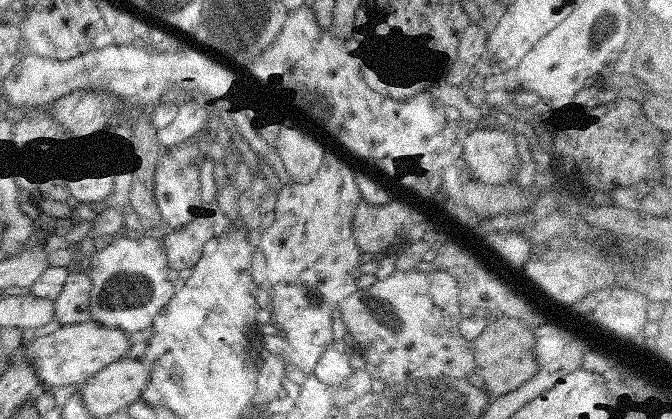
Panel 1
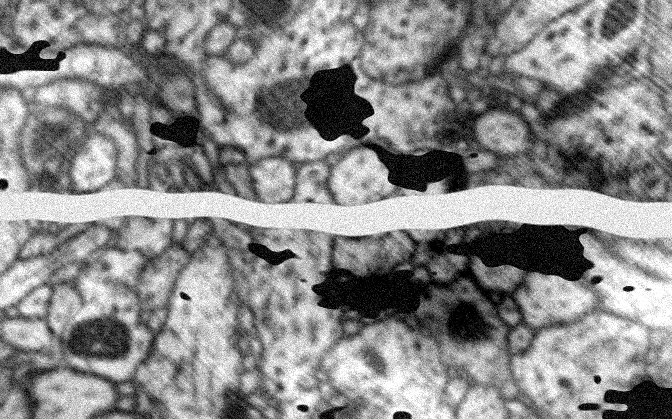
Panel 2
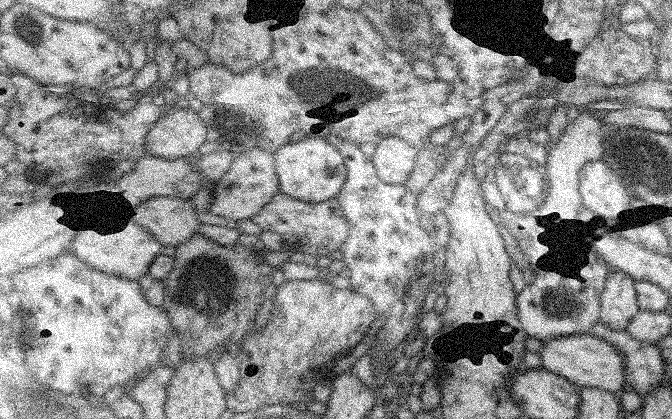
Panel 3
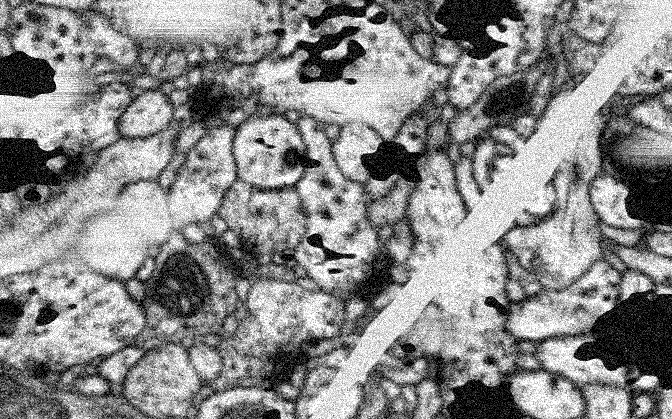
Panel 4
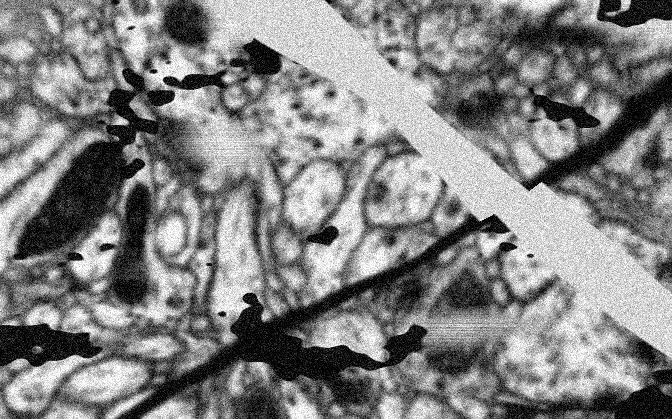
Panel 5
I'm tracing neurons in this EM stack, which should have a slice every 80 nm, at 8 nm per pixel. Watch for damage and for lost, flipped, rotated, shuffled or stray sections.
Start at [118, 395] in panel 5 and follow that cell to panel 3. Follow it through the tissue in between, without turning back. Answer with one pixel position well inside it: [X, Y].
[587, 361]

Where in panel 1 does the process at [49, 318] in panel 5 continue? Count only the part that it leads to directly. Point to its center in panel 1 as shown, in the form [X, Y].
[70, 304]

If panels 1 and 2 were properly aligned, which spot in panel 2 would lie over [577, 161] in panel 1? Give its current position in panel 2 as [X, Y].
[589, 143]

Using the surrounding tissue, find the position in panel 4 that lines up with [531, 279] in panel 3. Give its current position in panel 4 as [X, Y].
[537, 289]

